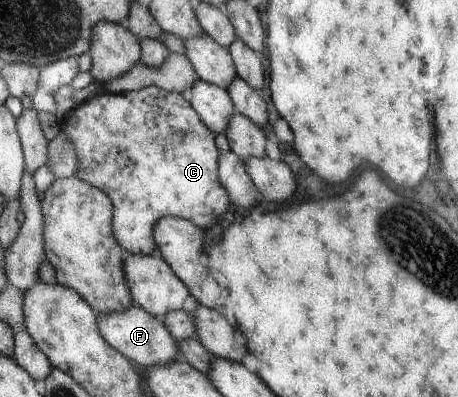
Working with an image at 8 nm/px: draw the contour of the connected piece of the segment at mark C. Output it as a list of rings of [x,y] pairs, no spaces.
[[[154,85],[128,93],[102,93],[82,102],[74,117],[66,121],[64,129],[74,145],[78,145],[78,178],[112,197],[116,207],[115,237],[120,248],[128,254],[150,255],[156,252],[155,227],[163,217],[189,220],[196,215],[216,218],[225,213],[228,195],[218,181],[218,151],[214,137],[181,93],[164,91]]]

